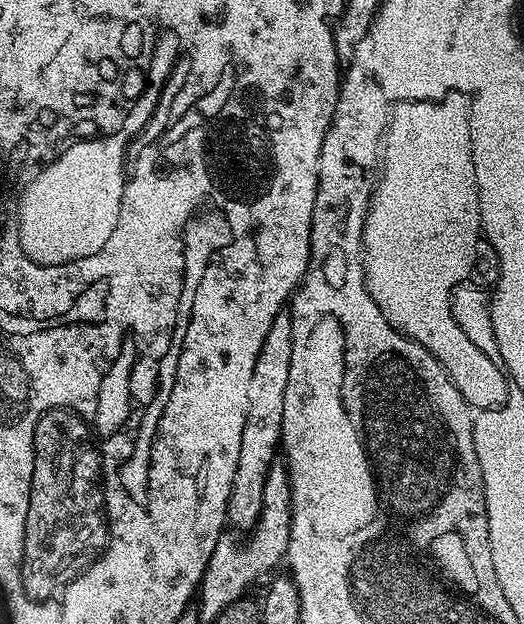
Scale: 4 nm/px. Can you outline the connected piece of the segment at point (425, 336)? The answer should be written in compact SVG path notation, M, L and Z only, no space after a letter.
M449 97L449 101L441 101L441 105L413 105L410 101L399 101L392 106L391 116L383 134L383 160L379 165L379 180L376 182L373 196L369 202L369 211L365 215L365 230L361 233L363 250L363 272L365 289L379 307L379 311L387 319L387 323L404 337L410 337L419 343L426 351L445 368L445 374L453 380L453 386L463 395L465 402L474 410L482 409L485 405L503 405L505 402L505 381L501 381L501 373L489 365L488 359L477 353L474 341L465 331L462 323L449 321L449 309L445 309L445 289L469 269L469 261L473 261L473 237L477 237L477 193L473 193L473 165L469 165L467 139L464 124L465 101L461 97Z

